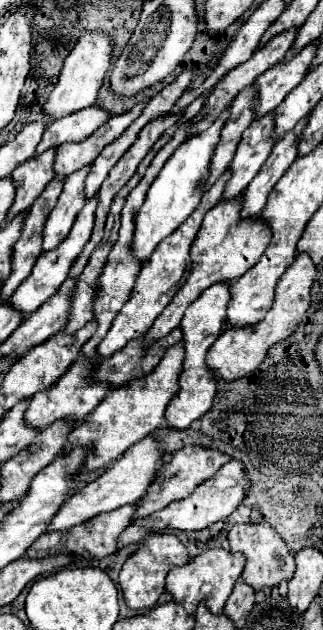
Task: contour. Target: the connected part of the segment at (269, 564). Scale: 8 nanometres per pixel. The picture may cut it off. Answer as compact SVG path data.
M236 524L230 534L228 534L228 542L230 542L230 552L242 552L246 556L246 566L242 572L242 580L252 586L256 592L264 592L264 590L272 590L276 586L280 586L282 582L288 582L294 576L294 556L290 554L286 542L280 538L280 534L264 524Z

